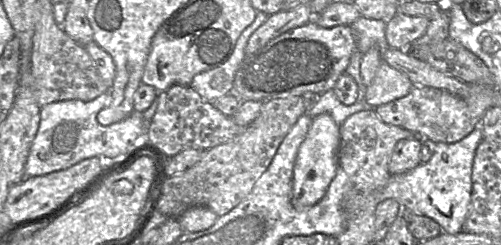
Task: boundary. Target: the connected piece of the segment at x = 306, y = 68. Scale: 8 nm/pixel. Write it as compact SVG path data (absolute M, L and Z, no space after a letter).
M310 21L306 25L274 38L255 53L245 55L235 74L231 94L241 101L260 102L311 93L321 95L332 90L338 78L346 72L350 58L356 49L355 34L350 25L323 28Z

